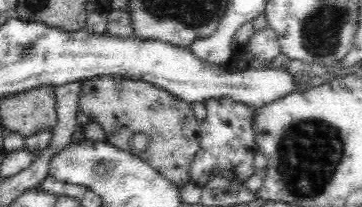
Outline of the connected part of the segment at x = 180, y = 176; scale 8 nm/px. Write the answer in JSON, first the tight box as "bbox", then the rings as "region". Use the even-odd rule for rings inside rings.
{"bbox":[78,76,200,188],"region":[[[98,76],[81,82],[78,109],[88,115],[92,121],[101,125],[106,135],[106,141],[110,145],[139,157],[178,188],[191,182],[191,165],[200,151],[200,123],[197,122],[189,102],[142,80],[133,80],[121,76]],[[135,133],[149,135],[149,143],[145,151],[137,152],[131,147],[129,141]]]}

